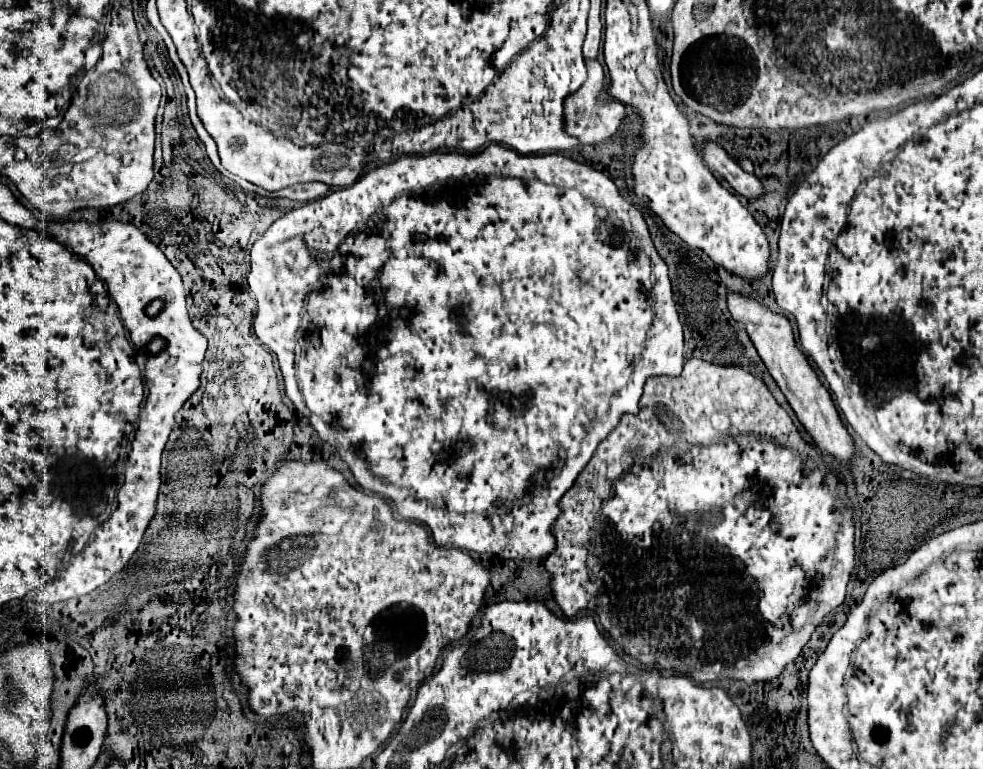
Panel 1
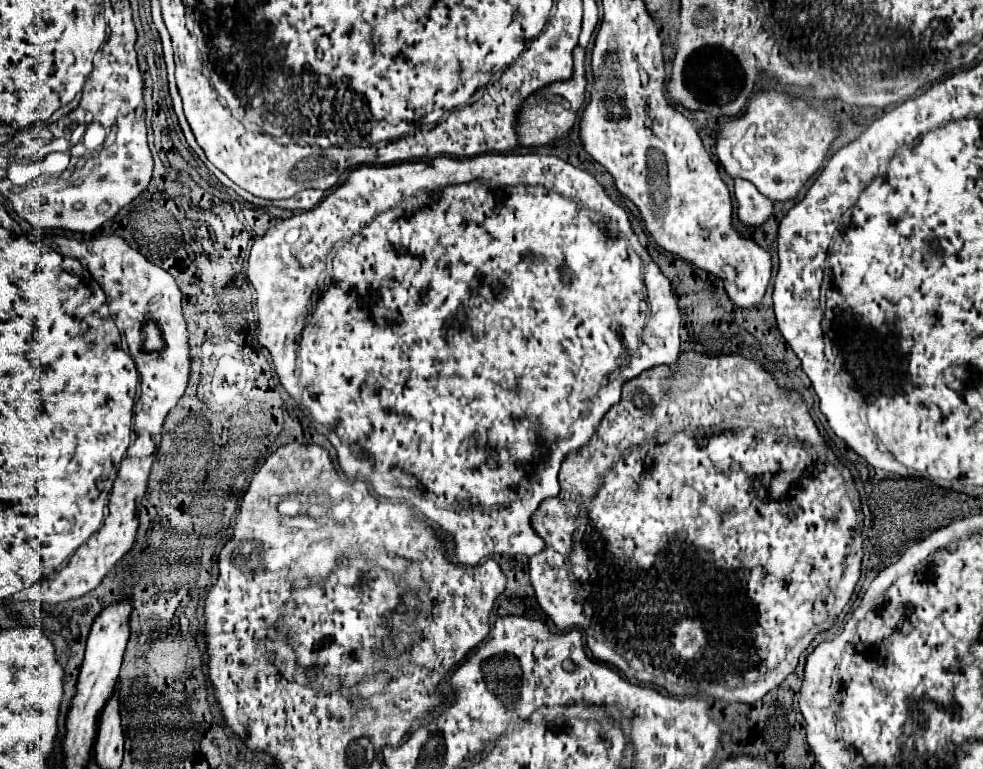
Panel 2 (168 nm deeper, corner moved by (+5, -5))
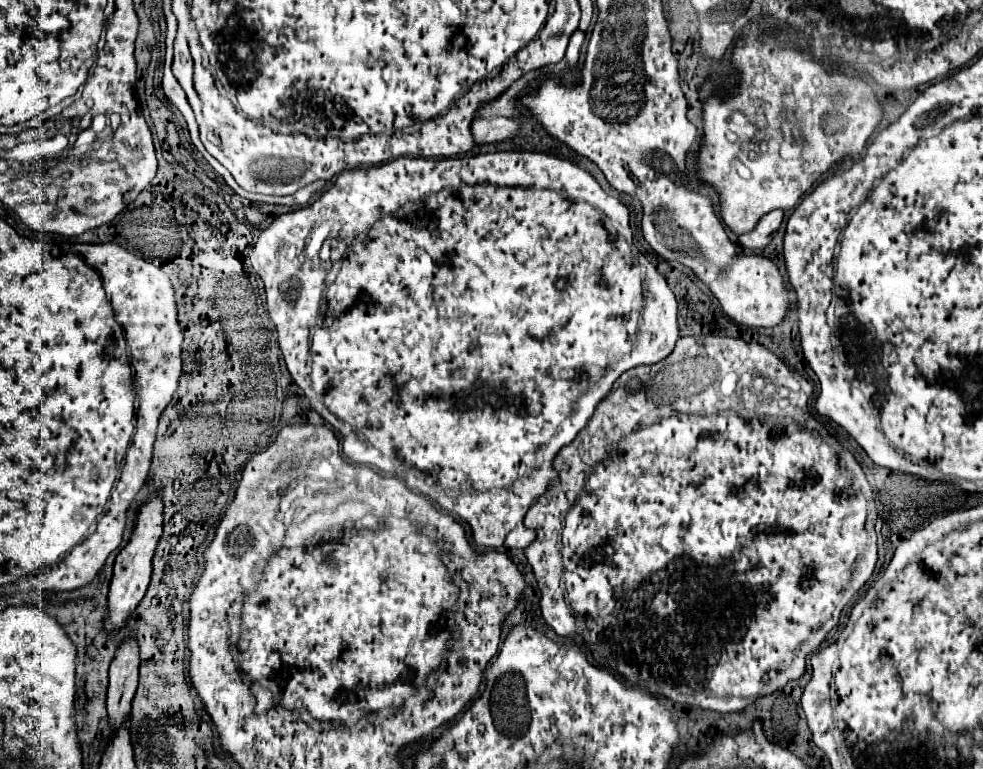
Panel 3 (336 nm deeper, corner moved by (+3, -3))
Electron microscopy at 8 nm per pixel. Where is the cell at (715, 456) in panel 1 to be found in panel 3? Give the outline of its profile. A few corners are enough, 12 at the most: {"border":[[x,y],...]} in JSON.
{"border":[[615,381],[525,515],[547,625],[681,705],[805,673],[877,561],[813,387]]}

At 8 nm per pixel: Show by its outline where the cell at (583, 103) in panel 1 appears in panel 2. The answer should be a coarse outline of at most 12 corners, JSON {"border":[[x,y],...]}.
{"border":[[585,51],[571,79],[523,101],[515,133],[525,147],[565,137],[585,99]]}

